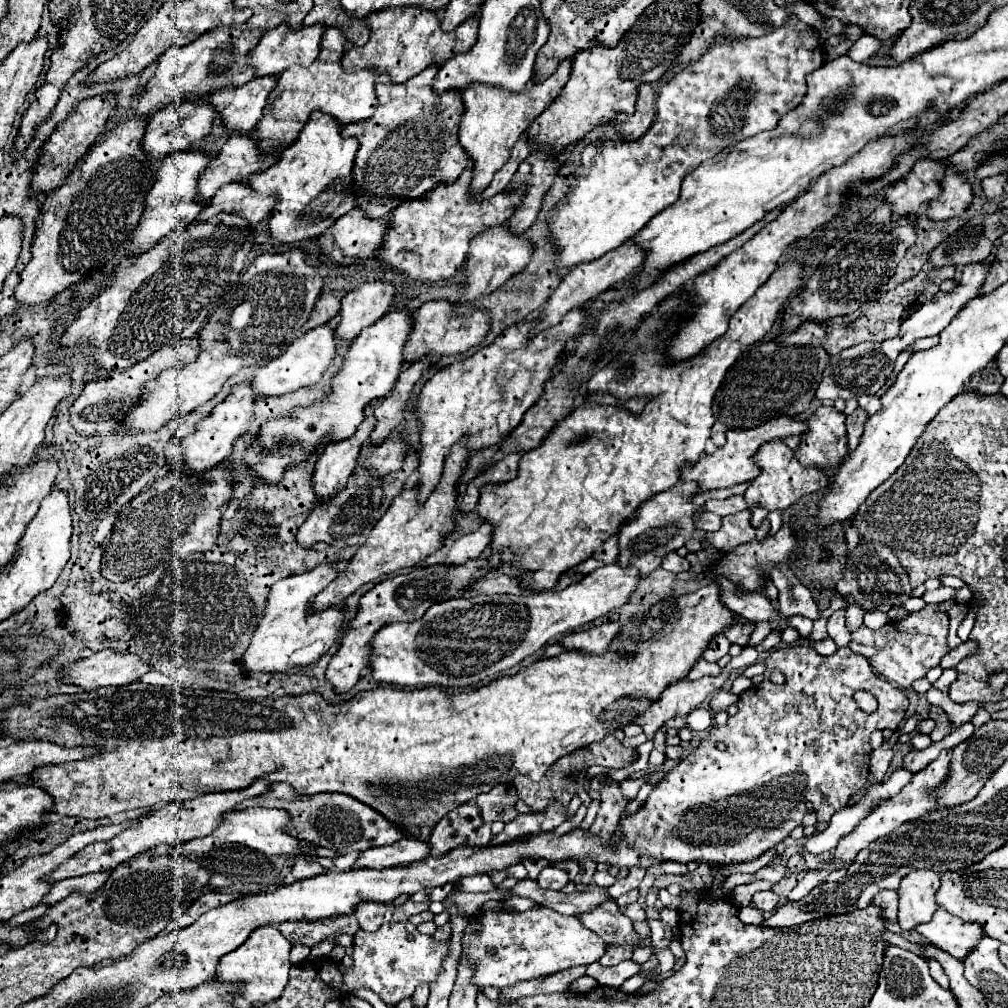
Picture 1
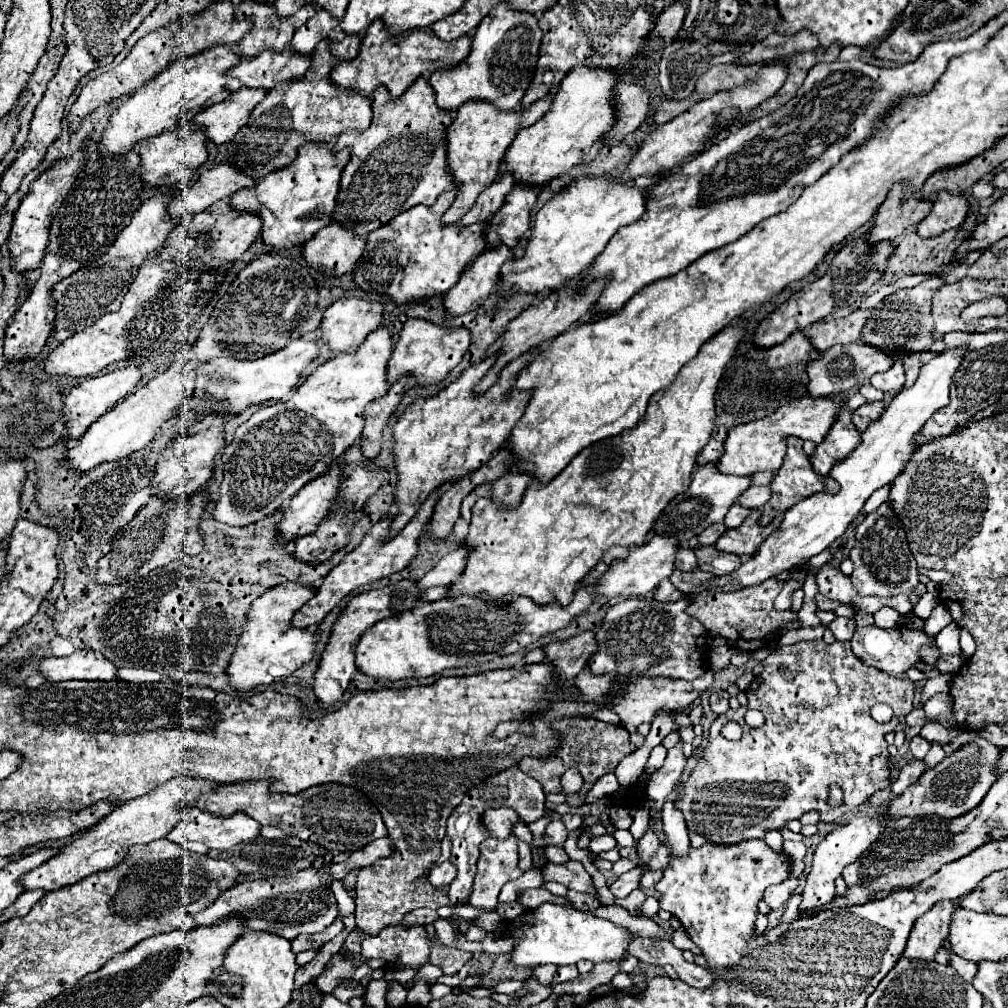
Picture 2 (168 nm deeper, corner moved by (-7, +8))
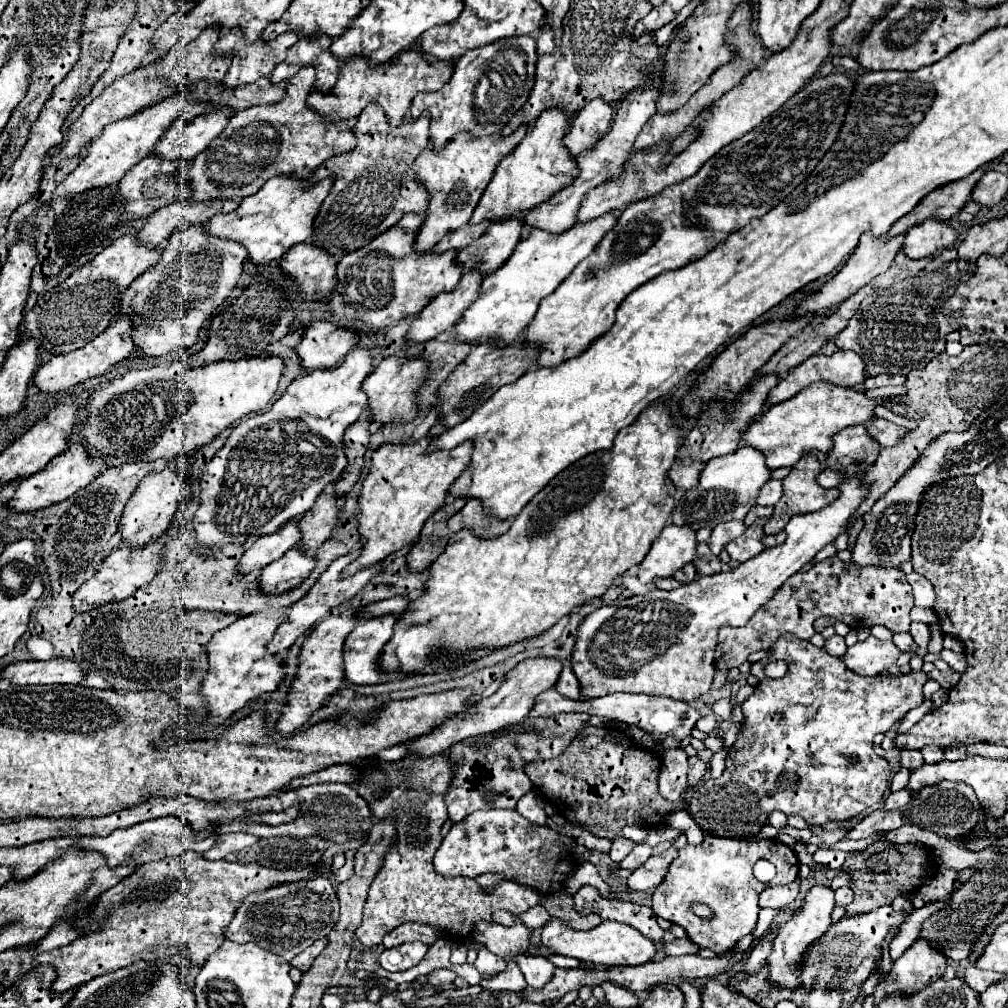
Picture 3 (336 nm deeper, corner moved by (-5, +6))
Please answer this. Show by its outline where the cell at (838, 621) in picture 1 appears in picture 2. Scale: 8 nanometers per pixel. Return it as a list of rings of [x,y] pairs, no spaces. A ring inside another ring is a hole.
[[[837,618],[829,624],[829,630],[833,632],[835,640],[839,642],[849,642],[853,632],[855,632],[855,622],[853,620],[847,620],[847,618]]]

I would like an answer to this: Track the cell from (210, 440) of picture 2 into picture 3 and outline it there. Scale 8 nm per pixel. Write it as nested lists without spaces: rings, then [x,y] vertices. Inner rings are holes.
[[[175,460],[167,462],[167,466],[161,472],[147,474],[141,480],[141,484],[137,486],[131,500],[127,502],[125,512],[121,516],[123,540],[133,548],[141,548],[147,542],[155,540],[161,532],[165,532],[169,528],[169,522],[179,508],[179,502],[187,496],[191,496],[191,478],[189,476],[179,476],[179,468],[177,468]]]

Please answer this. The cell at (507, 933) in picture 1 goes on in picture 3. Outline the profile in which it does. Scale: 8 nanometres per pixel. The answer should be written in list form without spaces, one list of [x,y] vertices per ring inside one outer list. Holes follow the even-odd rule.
[[[549,918],[549,922],[545,922],[541,932],[541,946],[545,946],[549,954],[573,956],[585,964],[603,966],[603,968],[645,964],[645,962],[651,962],[657,952],[655,944],[631,926],[625,926],[619,922],[601,922],[591,930],[575,930],[571,928],[571,924],[561,922],[559,918]]]

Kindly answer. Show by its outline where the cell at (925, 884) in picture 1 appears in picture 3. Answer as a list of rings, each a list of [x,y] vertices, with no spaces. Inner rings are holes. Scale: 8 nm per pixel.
[[[917,938],[901,958],[895,960],[889,978],[875,988],[875,1004],[887,992],[917,992],[943,976],[947,960],[927,938]]]

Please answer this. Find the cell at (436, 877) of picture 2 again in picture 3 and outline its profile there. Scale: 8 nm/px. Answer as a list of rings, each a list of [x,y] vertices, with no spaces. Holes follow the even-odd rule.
[[[477,810],[477,812],[469,814],[465,820],[451,826],[449,834],[443,838],[439,850],[435,852],[433,862],[435,862],[435,872],[445,878],[453,878],[453,876],[475,878],[483,872],[499,872],[507,880],[513,880],[523,886],[531,886],[541,894],[551,894],[551,892],[557,892],[563,888],[563,882],[567,880],[567,876],[573,870],[575,858],[567,852],[569,846],[575,846],[573,838],[567,838],[567,836],[555,832],[549,826],[531,824],[527,818],[519,816],[517,810]]]

